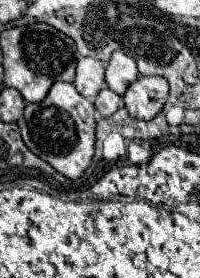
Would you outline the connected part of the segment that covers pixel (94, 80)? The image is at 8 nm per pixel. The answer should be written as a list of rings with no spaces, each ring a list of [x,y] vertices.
[[[80,57],[76,65],[76,79],[74,85],[78,93],[86,99],[96,97],[104,85],[104,65],[92,57]]]

